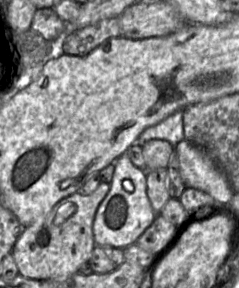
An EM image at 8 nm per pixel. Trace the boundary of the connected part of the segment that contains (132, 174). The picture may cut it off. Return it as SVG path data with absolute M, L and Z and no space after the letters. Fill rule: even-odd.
M127 154L115 160L115 169L110 190L98 206L93 222L93 235L96 245L124 249L134 244L141 234L153 223L157 214L147 195L147 170L136 167ZM125 179L132 181L134 190L127 192L122 186Z

